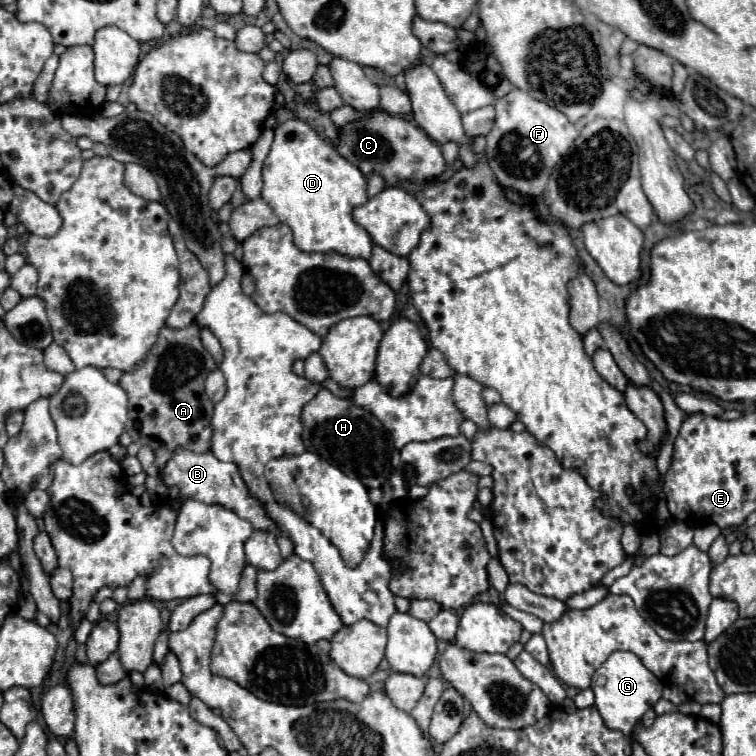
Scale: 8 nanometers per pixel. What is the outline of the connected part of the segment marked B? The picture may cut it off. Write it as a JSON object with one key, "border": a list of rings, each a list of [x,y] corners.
{"border":[[[143,446],[139,450],[137,458],[141,460],[141,466],[143,466],[143,470],[149,476],[153,476],[153,478],[161,476],[167,486],[177,486],[181,490],[183,498],[195,498],[199,502],[221,504],[221,506],[227,506],[229,510],[235,510],[241,518],[249,520],[253,524],[253,528],[275,532],[277,538],[279,538],[279,548],[281,548],[283,558],[287,558],[287,556],[293,554],[293,542],[289,538],[281,536],[279,528],[265,516],[263,508],[259,506],[259,502],[249,496],[249,490],[247,490],[247,486],[245,486],[245,482],[243,482],[243,478],[241,478],[241,474],[239,474],[239,470],[237,470],[235,464],[219,462],[211,452],[207,452],[207,454],[195,454],[191,450],[183,450],[181,446],[179,446],[179,450],[175,450],[175,454],[167,460],[167,464],[161,470],[155,466],[155,454],[153,454],[153,450],[149,446]]]}

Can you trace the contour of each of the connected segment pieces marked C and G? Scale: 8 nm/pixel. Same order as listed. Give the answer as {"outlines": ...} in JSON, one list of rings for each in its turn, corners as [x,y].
{"outlines":[[[[381,110],[367,114],[367,118],[361,122],[343,126],[339,144],[337,144],[337,152],[343,158],[347,158],[349,162],[353,162],[363,174],[371,174],[371,172],[381,174],[385,178],[387,186],[393,186],[399,180],[429,182],[433,178],[439,178],[447,168],[437,142],[433,142],[413,122],[395,118]]],[[[613,652],[593,674],[591,690],[595,692],[595,706],[599,708],[605,724],[611,730],[621,730],[627,738],[633,740],[635,726],[641,722],[643,714],[661,698],[663,682],[651,674],[633,652]]]]}

